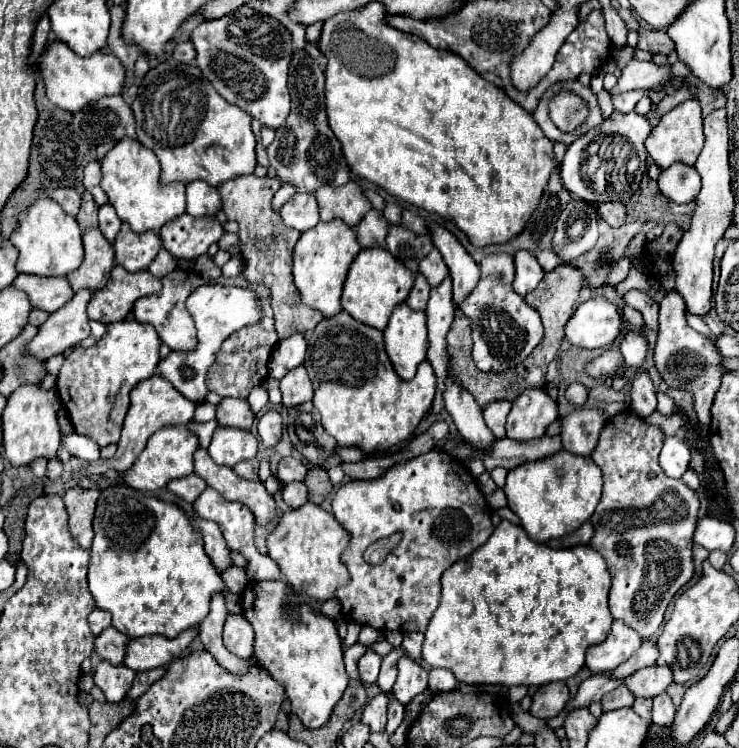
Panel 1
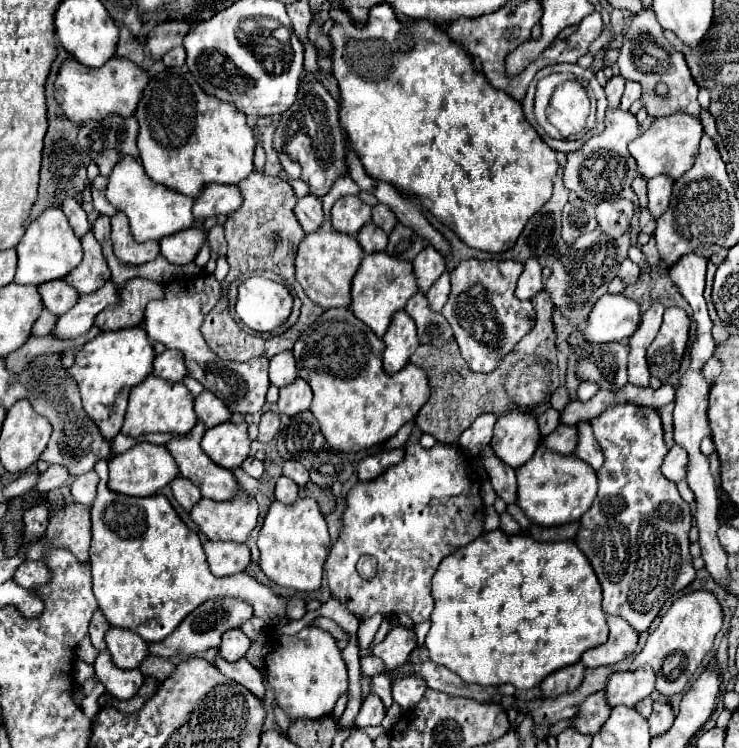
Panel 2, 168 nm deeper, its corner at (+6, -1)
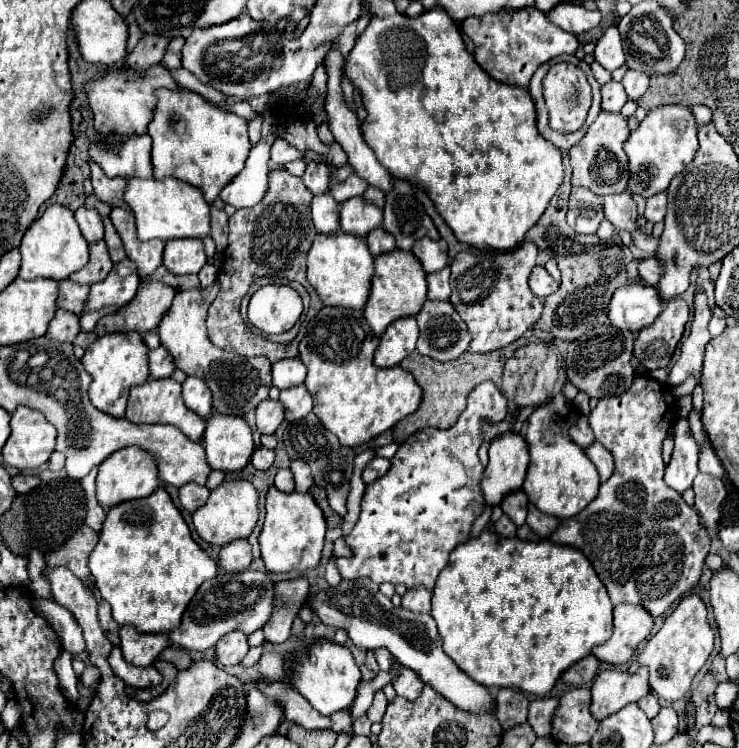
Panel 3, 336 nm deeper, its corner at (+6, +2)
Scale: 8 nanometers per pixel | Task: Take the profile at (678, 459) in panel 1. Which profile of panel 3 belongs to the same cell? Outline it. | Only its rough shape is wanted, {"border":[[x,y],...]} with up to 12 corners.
{"border":[[687,419],[675,427],[665,483],[679,493],[697,477],[699,451]]}

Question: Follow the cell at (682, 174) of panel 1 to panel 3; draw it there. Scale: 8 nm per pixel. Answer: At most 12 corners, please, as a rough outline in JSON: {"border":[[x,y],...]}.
{"border":[[665,191],[649,197],[645,219],[663,221],[667,207]]}

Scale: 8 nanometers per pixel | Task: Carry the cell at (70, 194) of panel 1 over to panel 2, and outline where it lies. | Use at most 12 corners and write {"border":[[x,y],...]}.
{"border":[[65,198],[61,210],[79,238],[91,232],[85,210]]}

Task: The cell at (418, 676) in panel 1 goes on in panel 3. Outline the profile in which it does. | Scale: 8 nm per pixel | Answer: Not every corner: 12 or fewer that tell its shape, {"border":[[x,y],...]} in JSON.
{"border":[[405,667],[393,687],[399,697],[413,701],[425,683]]}

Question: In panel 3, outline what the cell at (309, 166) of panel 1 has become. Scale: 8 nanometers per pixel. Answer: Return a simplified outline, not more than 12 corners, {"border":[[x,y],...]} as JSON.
{"border":[[309,161],[301,181],[313,195],[327,193],[329,165]]}

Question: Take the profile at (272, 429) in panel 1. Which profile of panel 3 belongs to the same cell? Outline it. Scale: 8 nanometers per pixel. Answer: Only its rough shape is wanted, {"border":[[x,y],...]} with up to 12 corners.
{"border":[[265,399],[257,407],[259,433],[271,435],[283,421],[283,405]]}

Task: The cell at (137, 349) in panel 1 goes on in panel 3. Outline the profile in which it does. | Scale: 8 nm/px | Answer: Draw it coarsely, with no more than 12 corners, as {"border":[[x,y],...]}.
{"border":[[135,331],[107,333],[81,359],[91,403],[123,417],[129,389],[149,379]]}

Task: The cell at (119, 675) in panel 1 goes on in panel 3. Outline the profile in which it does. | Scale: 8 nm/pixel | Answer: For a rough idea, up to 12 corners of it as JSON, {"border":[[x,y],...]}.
{"border":[[113,647],[109,665],[129,687],[161,683],[155,667],[125,663],[119,647]]}

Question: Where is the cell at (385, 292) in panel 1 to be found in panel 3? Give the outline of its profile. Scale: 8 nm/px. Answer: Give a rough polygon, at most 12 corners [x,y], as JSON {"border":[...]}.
{"border":[[409,251],[375,257],[363,309],[375,335],[427,299]]}

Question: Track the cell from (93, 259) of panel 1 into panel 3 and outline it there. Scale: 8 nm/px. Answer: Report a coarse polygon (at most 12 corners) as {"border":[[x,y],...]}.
{"border":[[105,241],[89,243],[89,263],[71,279],[91,285],[103,281],[113,263]]}

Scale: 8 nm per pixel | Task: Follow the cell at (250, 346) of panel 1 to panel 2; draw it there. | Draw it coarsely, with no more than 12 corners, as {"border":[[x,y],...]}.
{"border":[[215,276],[175,280],[145,310],[153,342],[233,414],[265,406],[269,360],[219,360],[201,334]]}

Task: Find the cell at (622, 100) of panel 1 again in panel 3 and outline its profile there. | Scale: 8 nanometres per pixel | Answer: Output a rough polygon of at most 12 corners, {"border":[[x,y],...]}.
{"border":[[627,71],[623,83],[629,99],[637,101],[649,87],[649,75]]}

